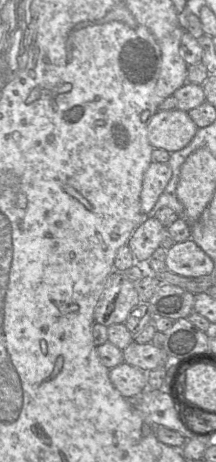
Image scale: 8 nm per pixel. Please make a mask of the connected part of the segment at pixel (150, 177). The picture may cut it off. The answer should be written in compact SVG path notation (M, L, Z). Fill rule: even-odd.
M152 162L143 176L140 193L141 212L147 215L160 195L163 193L172 177L172 170L169 163Z

